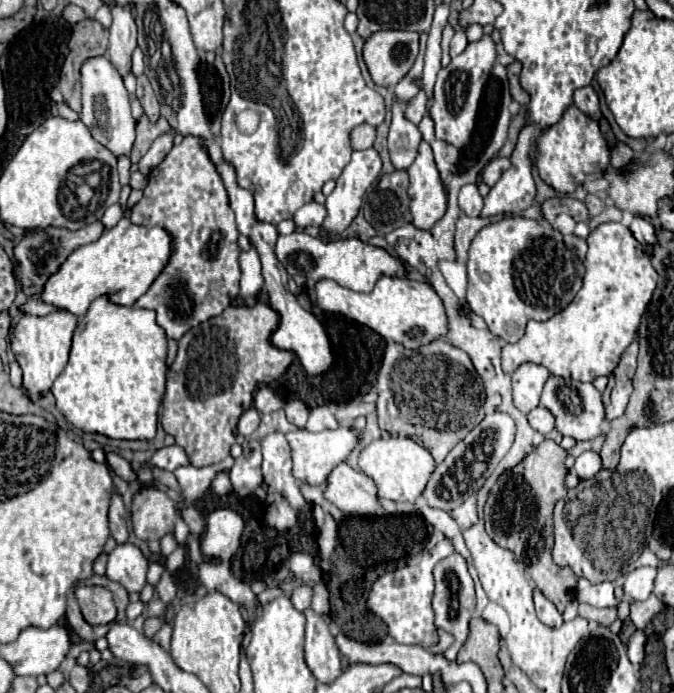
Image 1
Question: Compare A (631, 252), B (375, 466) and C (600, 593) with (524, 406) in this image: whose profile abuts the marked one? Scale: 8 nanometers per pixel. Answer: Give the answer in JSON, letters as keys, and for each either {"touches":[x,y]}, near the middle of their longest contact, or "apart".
{"A":{"touches":[533,363]},"B":"apart","C":"apart"}

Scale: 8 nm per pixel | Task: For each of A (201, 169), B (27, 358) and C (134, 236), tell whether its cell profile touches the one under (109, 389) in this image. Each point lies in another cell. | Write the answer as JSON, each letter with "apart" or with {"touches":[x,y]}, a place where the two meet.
{"A":{"touches":[156,318]},"B":{"touches":[68,355]},"C":{"touches":[110,300]}}

